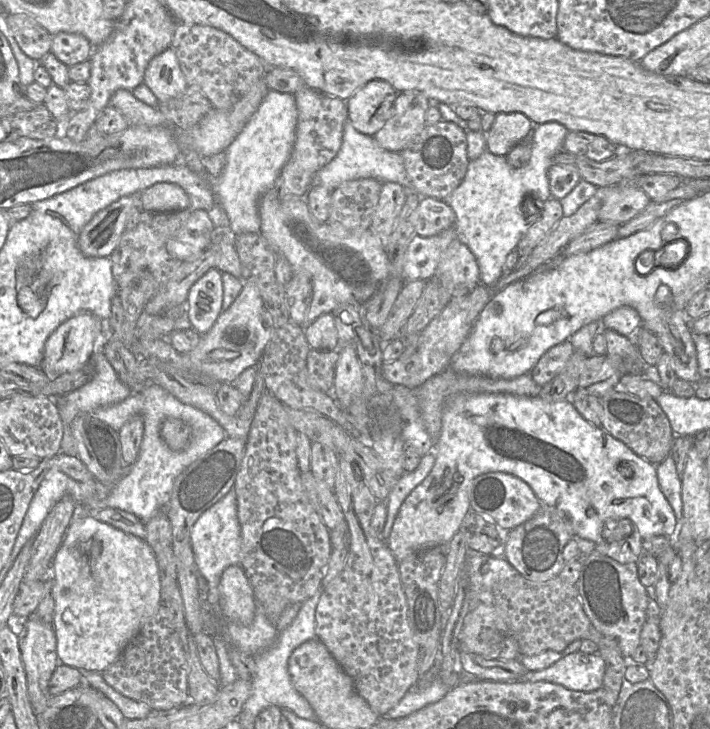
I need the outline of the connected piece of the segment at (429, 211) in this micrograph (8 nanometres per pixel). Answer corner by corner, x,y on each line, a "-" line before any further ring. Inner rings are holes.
420,197
419,205
412,216
416,235
430,237
454,226
455,213
446,201

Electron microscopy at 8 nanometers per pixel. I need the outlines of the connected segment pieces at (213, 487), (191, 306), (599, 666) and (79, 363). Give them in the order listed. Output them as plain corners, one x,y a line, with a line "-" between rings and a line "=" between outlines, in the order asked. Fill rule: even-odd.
227,436
216,447
190,464
176,479
167,515
172,528
172,548
176,559
176,579
178,587
177,564
179,555
187,550
187,542
191,538
191,530
198,518
232,490
241,467
245,451
245,441
=
212,268
198,279
189,290
187,303
191,328
207,333
223,311
222,272
=
577,651
546,669
528,671
518,681
545,681
571,690
592,692
603,687
604,675
605,663
599,654
=
78,313
63,322
47,339
41,370
49,380
55,380
65,373
74,372
80,369
87,369
89,359
96,348
102,347
104,353
104,343
102,342
102,326
99,317
91,313

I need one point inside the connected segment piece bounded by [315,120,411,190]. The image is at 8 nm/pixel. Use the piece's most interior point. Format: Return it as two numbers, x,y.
360,156

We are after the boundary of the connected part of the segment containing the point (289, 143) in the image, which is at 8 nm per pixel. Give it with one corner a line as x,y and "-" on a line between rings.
269,90
255,114
226,149
223,171
216,182
215,194
236,234
260,232
258,205
261,197
275,188
281,169
287,162
295,141
298,111
294,95

